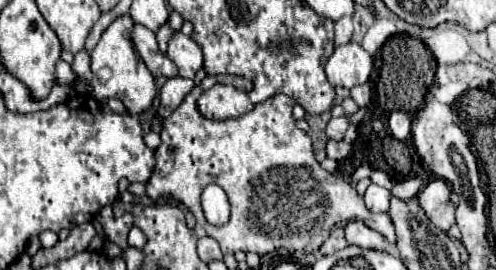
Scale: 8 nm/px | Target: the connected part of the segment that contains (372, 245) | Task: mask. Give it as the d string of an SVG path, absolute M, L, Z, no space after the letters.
M361 221L347 223L345 239L347 239L349 245L359 245L359 247L365 247L365 249L379 249L379 251L389 249L389 243L385 241L385 237L379 235L377 231L371 231Z

